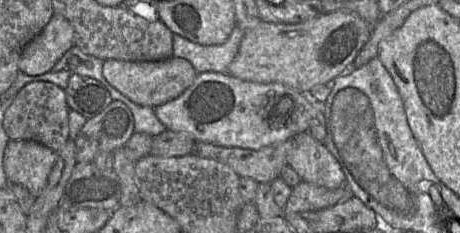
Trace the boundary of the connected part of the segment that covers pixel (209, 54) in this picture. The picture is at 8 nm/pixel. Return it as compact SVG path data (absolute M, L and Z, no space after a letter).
M237 25L228 40L221 45L201 45L178 34L173 34L173 57L191 62L199 73L227 73L236 57L244 31Z

